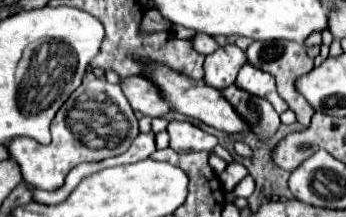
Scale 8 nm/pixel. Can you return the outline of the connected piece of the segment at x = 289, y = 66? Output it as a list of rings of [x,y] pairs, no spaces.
[[[273,40],[273,42],[253,42],[251,44],[251,48],[247,48],[247,60],[253,64],[253,66],[257,66],[257,68],[261,68],[261,70],[265,70],[265,72],[269,72],[269,74],[273,74],[275,76],[275,80],[277,80],[277,90],[279,90],[279,94],[281,94],[281,98],[289,104],[289,108],[297,114],[297,120],[303,124],[303,126],[309,126],[309,120],[311,120],[311,116],[313,116],[313,108],[305,102],[305,98],[301,98],[301,94],[295,90],[295,86],[293,86],[293,82],[295,82],[295,78],[299,78],[301,74],[307,74],[311,68],[313,68],[313,58],[311,56],[307,56],[307,52],[305,52],[305,48],[301,46],[301,44],[297,44],[297,42],[285,42],[285,40]]]

